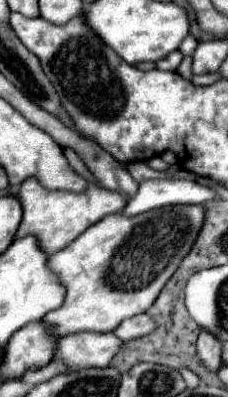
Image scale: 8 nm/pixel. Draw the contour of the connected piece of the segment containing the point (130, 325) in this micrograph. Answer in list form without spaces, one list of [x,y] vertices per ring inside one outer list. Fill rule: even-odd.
[[[142,313],[142,315],[136,315],[136,317],[130,317],[130,319],[124,319],[116,329],[114,329],[114,335],[120,337],[122,341],[130,341],[130,339],[136,339],[136,337],[144,337],[148,335],[150,331],[154,331],[154,321]]]

